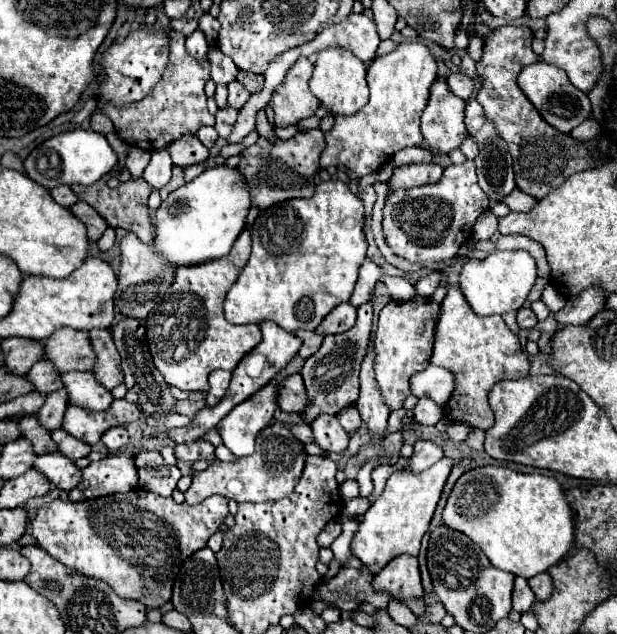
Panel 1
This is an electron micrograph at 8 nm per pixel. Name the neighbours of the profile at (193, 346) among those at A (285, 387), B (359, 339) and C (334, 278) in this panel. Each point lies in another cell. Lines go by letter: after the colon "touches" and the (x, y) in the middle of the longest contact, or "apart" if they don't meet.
A: apart
B: apart
C: touches (235, 282)

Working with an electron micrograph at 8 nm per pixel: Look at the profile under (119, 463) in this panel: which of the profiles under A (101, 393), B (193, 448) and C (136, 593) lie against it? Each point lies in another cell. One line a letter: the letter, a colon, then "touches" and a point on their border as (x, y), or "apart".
A: apart
B: apart
C: touches (100, 496)

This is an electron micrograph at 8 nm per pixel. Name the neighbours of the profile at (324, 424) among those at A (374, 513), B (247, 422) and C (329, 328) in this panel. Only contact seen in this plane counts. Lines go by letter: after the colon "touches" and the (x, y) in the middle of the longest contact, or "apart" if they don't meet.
A: apart
B: apart
C: apart

